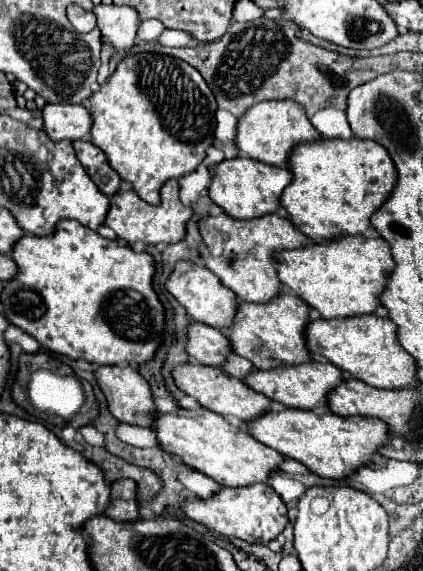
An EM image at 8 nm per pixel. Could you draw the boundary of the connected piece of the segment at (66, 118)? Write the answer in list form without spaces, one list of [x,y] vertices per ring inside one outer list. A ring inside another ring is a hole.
[[[47,103],[43,109],[43,131],[53,141],[61,139],[85,139],[89,137],[91,117],[83,105],[67,105],[67,103]]]

